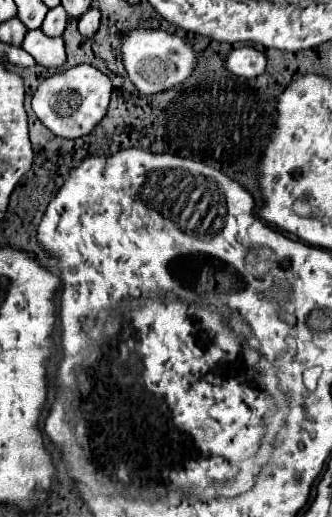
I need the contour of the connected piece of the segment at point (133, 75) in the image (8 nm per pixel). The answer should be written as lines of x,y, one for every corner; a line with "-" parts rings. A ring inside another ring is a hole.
141,27
131,29
123,35
121,57
129,81
143,95
155,95
181,85
195,71
197,61
195,49
183,37
159,29
141,29

